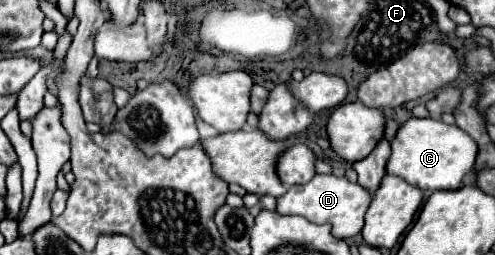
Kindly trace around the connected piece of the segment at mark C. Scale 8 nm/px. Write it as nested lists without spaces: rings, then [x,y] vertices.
[[[411,117],[397,129],[391,141],[391,157],[387,159],[387,173],[403,177],[407,183],[419,189],[431,189],[431,191],[457,189],[461,187],[463,175],[473,169],[475,157],[477,157],[475,141],[457,125],[445,125],[443,121],[435,121],[431,117],[425,119]]]

